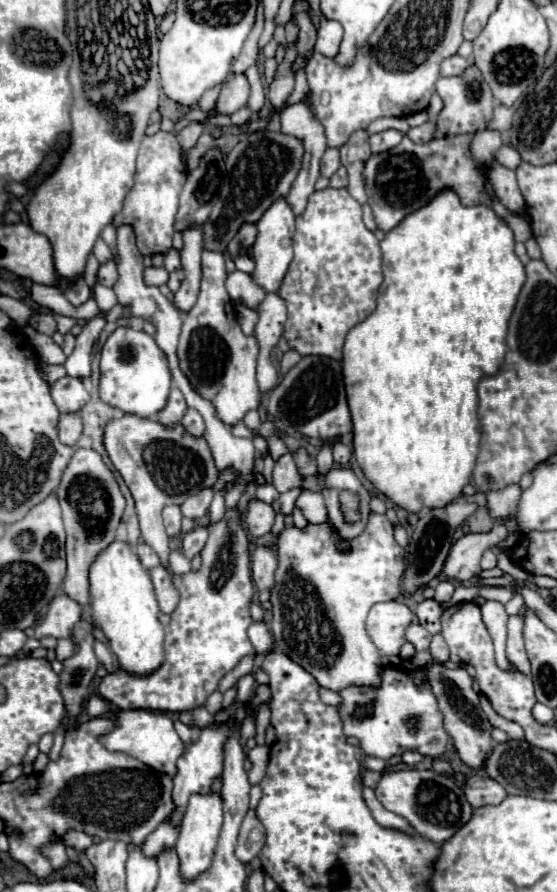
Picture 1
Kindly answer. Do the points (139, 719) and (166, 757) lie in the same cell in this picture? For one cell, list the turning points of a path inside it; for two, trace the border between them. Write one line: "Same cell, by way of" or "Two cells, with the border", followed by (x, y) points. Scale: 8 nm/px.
Same cell, by way of (150, 726)

